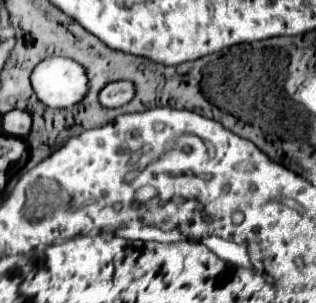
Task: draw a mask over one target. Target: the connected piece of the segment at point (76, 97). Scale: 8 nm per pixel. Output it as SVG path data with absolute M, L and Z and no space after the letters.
M50 57L38 63L32 73L32 87L38 99L54 109L72 107L90 91L84 67L66 57Z

